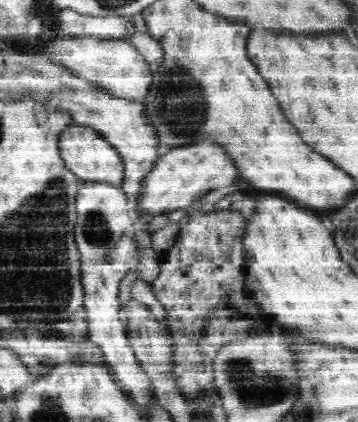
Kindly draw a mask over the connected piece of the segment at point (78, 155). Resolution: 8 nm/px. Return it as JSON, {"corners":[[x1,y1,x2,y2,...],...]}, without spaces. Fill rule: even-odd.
{"corners":[[78,124,64,132,60,150,62,150,64,162,70,170,76,172,86,182,108,182,115,186,121,186,124,175,126,175,126,168,124,168,124,158,114,144,90,126]]}

